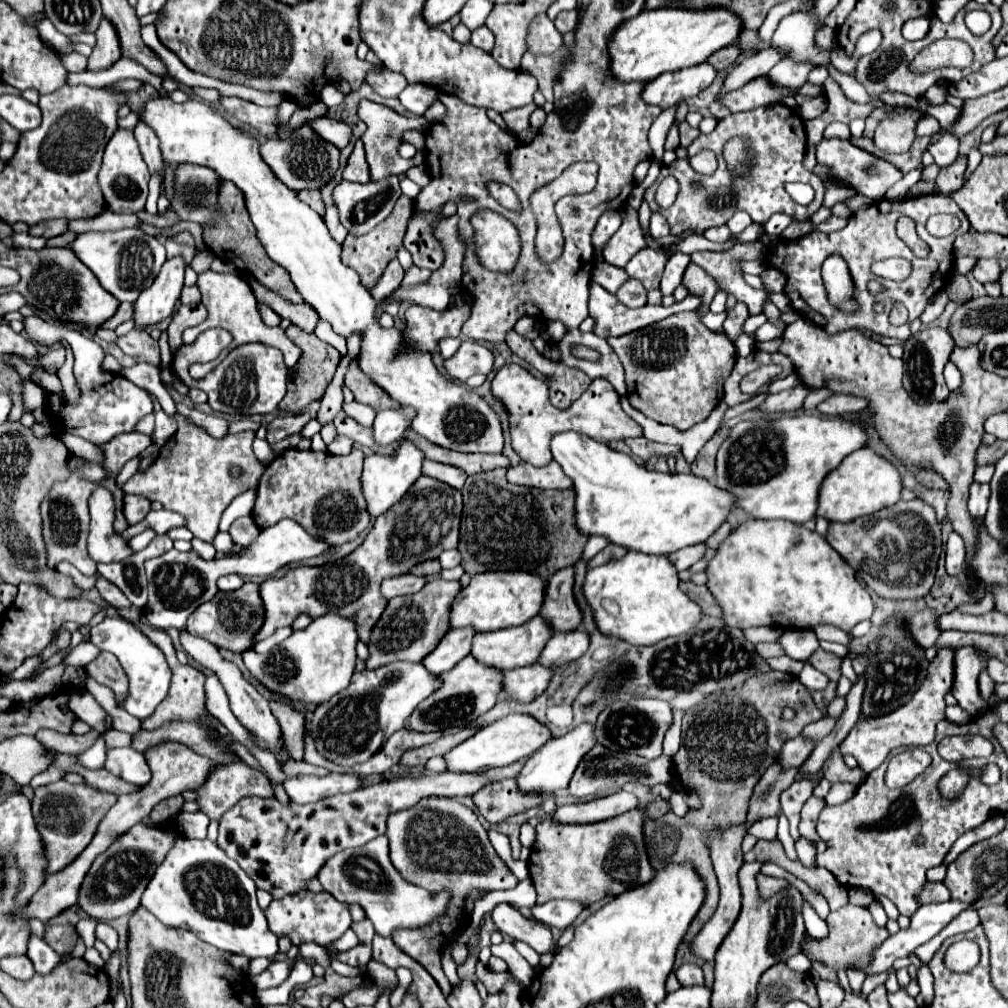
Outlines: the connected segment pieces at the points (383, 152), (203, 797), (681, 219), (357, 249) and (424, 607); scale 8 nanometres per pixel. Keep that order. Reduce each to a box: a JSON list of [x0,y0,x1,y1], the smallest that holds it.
[[359,99,429,181],[193,759,273,819],[659,103,825,233],[343,195,413,289],[367,579,459,669]]

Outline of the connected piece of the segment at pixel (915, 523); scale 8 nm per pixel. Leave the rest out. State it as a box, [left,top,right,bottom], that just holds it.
[829,499,941,599]

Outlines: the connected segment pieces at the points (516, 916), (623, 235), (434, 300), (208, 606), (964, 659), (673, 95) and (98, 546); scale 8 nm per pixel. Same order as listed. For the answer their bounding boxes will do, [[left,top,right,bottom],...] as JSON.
[[491,903,555,953],[603,205,647,267],[393,215,463,311],[187,583,263,653],[953,647,987,717],[641,63,717,109],[89,487,133,563]]

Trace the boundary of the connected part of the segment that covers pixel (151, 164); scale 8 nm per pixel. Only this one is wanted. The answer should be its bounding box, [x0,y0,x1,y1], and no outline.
[133,121,165,181]

